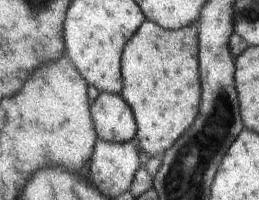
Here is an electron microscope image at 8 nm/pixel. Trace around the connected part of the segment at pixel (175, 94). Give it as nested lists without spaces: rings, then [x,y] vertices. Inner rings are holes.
[[[144,19],[134,38],[123,51],[121,95],[130,105],[137,126],[134,139],[138,150],[149,159],[162,156],[192,126],[199,112],[201,84],[199,79],[198,28],[196,24],[180,30],[164,30],[159,24]]]

